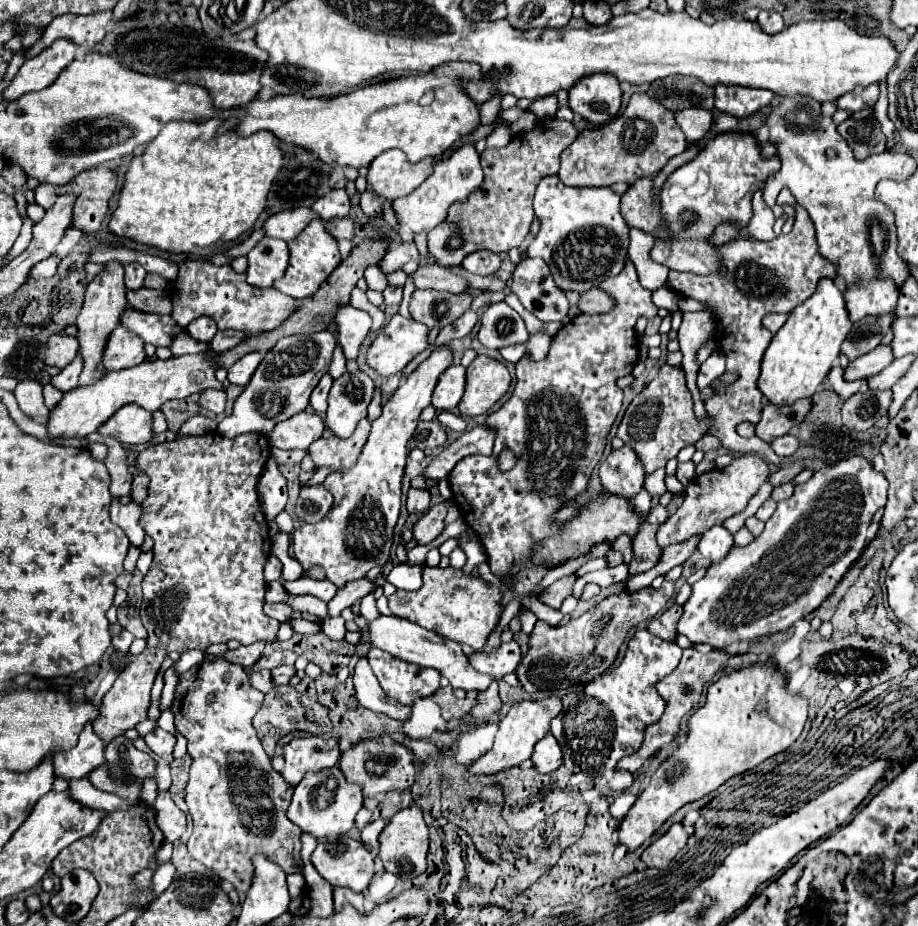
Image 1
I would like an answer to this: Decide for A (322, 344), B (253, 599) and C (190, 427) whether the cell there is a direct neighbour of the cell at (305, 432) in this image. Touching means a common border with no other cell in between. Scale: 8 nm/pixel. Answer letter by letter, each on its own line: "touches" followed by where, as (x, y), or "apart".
A: touches (284, 421)
B: touches (268, 441)
C: apart

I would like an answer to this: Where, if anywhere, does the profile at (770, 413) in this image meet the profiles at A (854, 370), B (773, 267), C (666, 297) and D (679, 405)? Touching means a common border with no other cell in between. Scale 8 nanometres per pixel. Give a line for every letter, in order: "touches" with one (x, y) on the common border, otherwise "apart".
A: apart
B: touches (761, 414)
C: apart
D: apart

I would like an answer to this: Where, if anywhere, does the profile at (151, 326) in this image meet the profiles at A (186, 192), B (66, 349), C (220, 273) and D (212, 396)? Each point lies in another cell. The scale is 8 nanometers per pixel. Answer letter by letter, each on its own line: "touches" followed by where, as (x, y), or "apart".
A: apart
B: apart
C: touches (177, 322)
D: apart

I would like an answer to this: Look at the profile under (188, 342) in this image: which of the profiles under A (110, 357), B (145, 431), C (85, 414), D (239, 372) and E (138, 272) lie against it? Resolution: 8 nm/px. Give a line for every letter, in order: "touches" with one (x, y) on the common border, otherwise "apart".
A: apart
B: apart
C: touches (191, 353)
D: apart
E: apart

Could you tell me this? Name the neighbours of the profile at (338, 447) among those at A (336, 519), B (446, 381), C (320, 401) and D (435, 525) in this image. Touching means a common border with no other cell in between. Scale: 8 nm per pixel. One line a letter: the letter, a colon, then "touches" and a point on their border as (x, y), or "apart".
A: touches (360, 451)
B: apart
C: apart
D: apart

